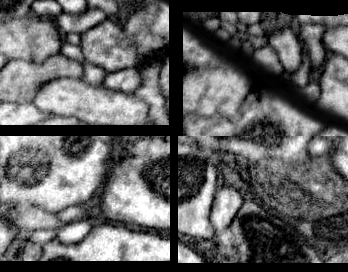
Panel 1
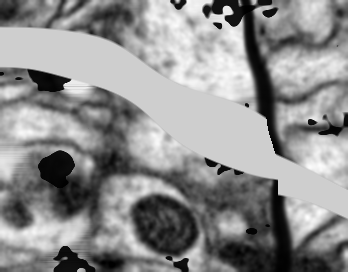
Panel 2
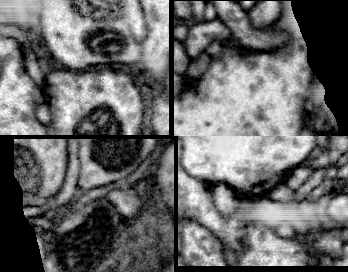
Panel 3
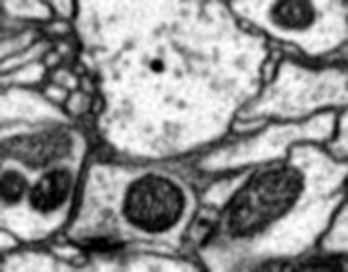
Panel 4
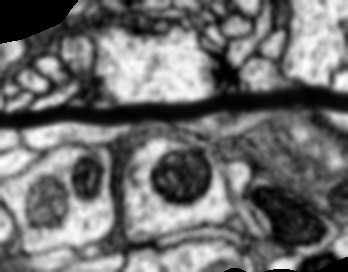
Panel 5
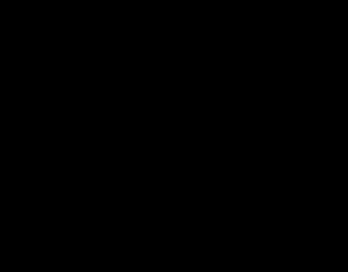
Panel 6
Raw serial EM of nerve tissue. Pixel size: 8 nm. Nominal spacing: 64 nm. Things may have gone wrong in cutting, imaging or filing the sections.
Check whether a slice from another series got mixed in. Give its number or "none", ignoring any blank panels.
none

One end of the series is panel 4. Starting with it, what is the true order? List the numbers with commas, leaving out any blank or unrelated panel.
4, 2, 3, 5, 1

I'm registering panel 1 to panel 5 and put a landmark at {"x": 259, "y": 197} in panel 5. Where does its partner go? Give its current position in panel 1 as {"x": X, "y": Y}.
{"x": 240, "y": 220}

